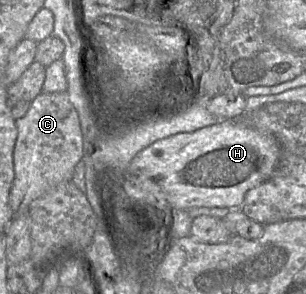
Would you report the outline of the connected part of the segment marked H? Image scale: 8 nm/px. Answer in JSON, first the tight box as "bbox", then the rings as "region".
{"bbox":[124,118,280,210],"region":[[[242,118],[237,120],[220,120],[219,123],[213,126],[207,126],[198,129],[194,132],[189,133],[178,133],[167,138],[163,138],[155,141],[148,147],[141,150],[130,162],[126,172],[124,174],[143,174],[146,177],[152,178],[162,189],[165,194],[168,204],[173,210],[188,210],[190,208],[200,208],[200,207],[240,207],[244,201],[246,193],[252,188],[260,185],[261,183],[268,180],[275,169],[277,168],[280,161],[280,146],[278,141],[270,134],[257,131],[249,126],[242,123]]]}

